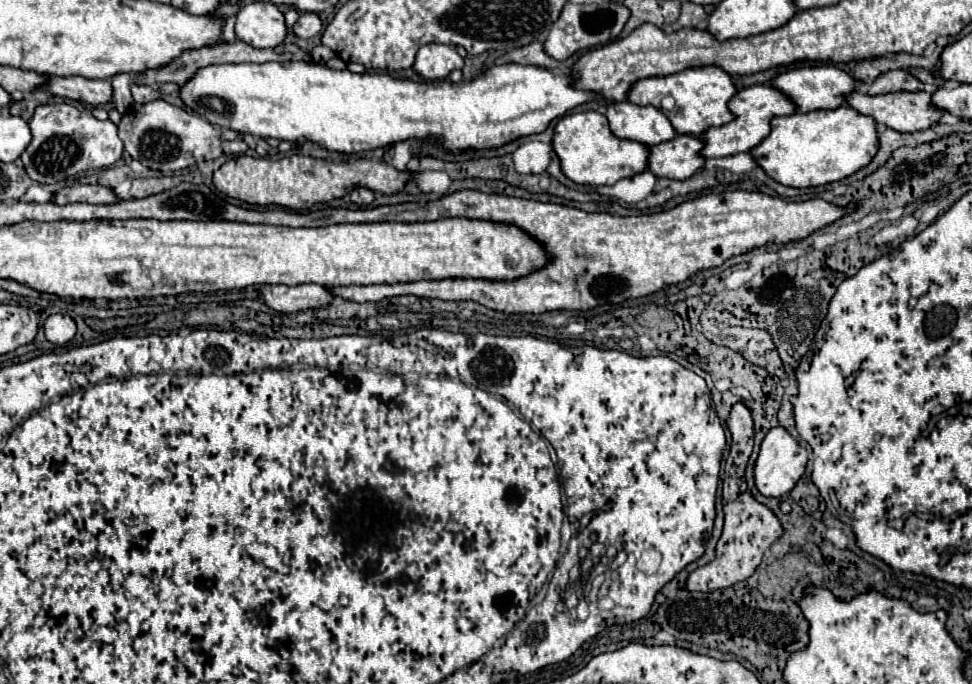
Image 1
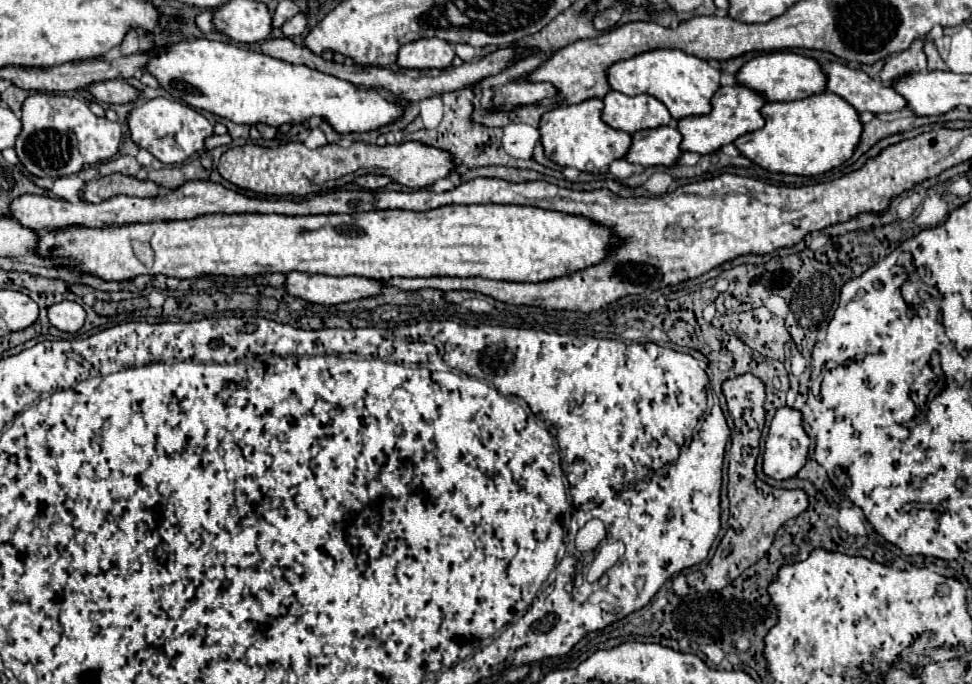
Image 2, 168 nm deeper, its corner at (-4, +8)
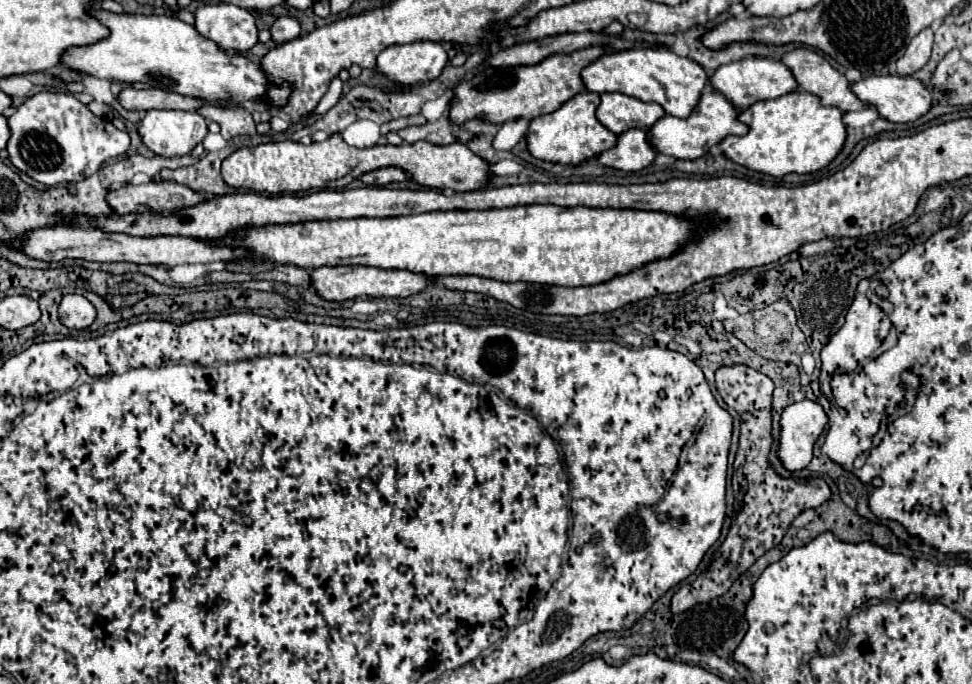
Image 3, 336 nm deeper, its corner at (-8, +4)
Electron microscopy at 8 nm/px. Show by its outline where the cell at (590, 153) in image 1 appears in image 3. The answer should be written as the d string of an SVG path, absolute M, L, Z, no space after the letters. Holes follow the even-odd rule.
M585 91L585 93L569 99L569 103L565 103L555 113L539 115L539 117L531 119L529 135L527 135L527 145L529 145L531 155L541 161L577 167L593 157L599 157L603 151L615 147L617 135L611 133L607 127L603 127L595 117L599 101L601 99L597 93Z

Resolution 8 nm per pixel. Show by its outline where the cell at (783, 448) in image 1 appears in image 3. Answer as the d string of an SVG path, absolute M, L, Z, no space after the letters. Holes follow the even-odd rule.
M803 399L781 413L781 437L777 457L787 471L801 471L811 463L813 445L823 433L827 417L815 401Z

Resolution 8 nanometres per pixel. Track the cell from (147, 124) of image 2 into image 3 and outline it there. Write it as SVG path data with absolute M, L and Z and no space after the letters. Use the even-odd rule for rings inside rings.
M151 109L139 123L141 141L161 157L183 157L191 153L207 133L207 123L197 111Z

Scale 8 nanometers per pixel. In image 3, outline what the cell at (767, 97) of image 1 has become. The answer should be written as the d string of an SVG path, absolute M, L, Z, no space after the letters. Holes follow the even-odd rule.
M705 87L701 95L701 103L693 109L693 115L687 119L679 119L673 115L665 115L649 129L649 141L653 147L657 147L659 153L677 157L677 159L699 159L703 157L711 147L719 145L729 135L745 135L749 127L739 121L741 111L719 91L711 93L711 87Z

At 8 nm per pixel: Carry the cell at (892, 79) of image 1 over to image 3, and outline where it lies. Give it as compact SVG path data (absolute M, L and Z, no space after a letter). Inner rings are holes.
M923 29L907 47L907 53L897 61L897 75L913 75L923 69L931 57L933 31Z

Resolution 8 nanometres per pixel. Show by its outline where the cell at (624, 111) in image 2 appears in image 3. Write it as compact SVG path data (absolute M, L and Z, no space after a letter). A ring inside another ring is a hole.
M603 93L601 95L601 105L597 107L597 119L613 133L625 133L633 127L641 127L641 129L649 129L653 127L661 117L665 115L663 107L659 103L645 103L639 101L635 97L627 97L623 93Z

